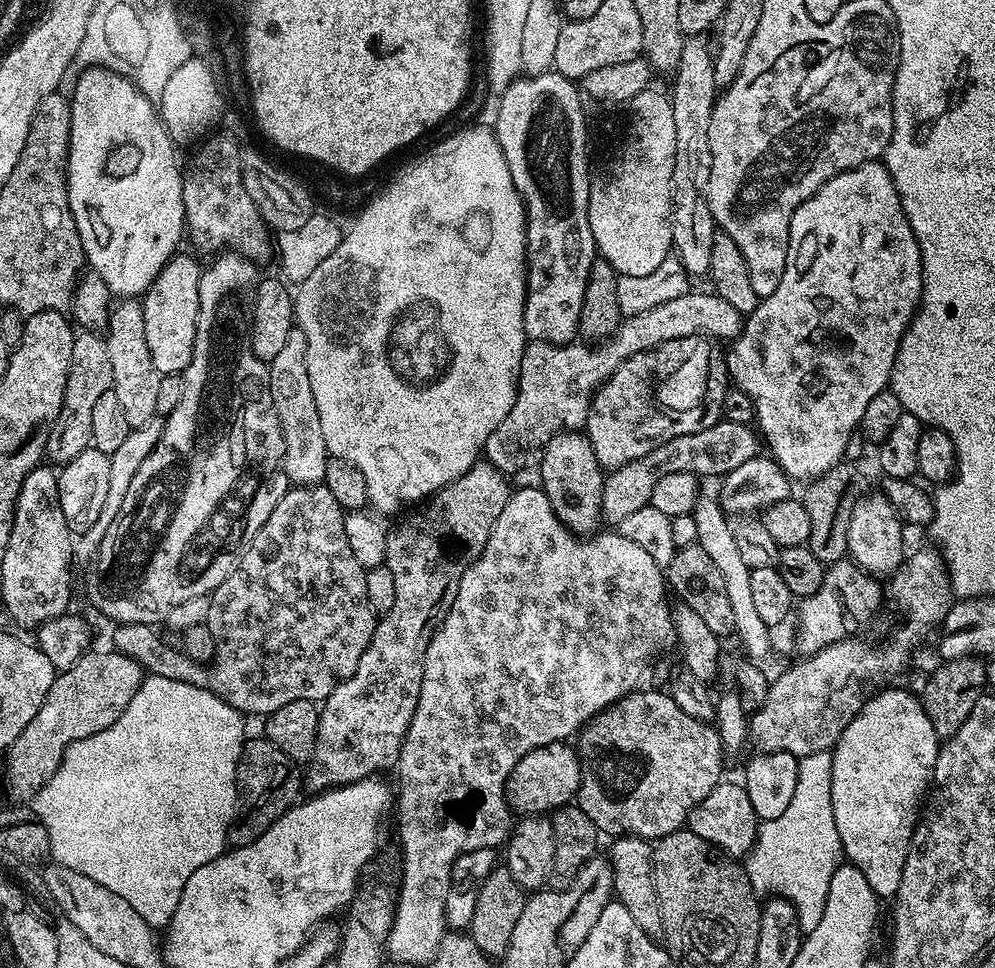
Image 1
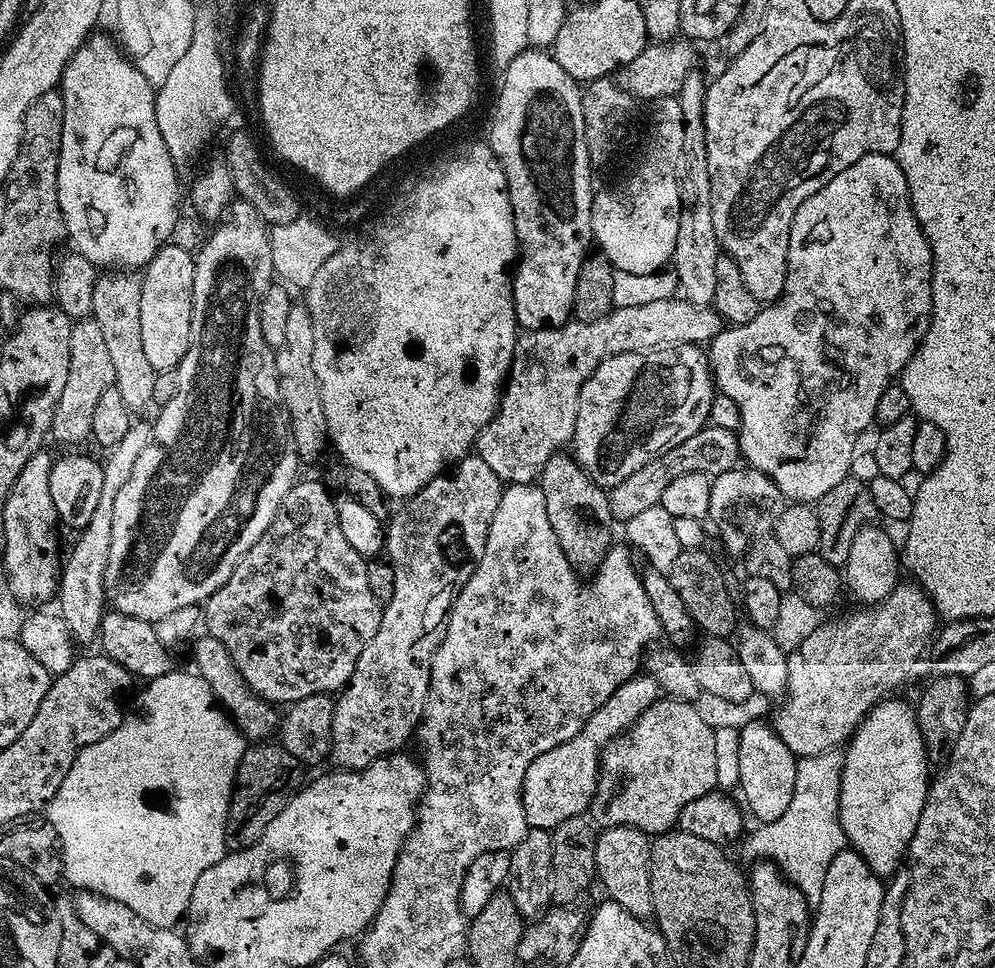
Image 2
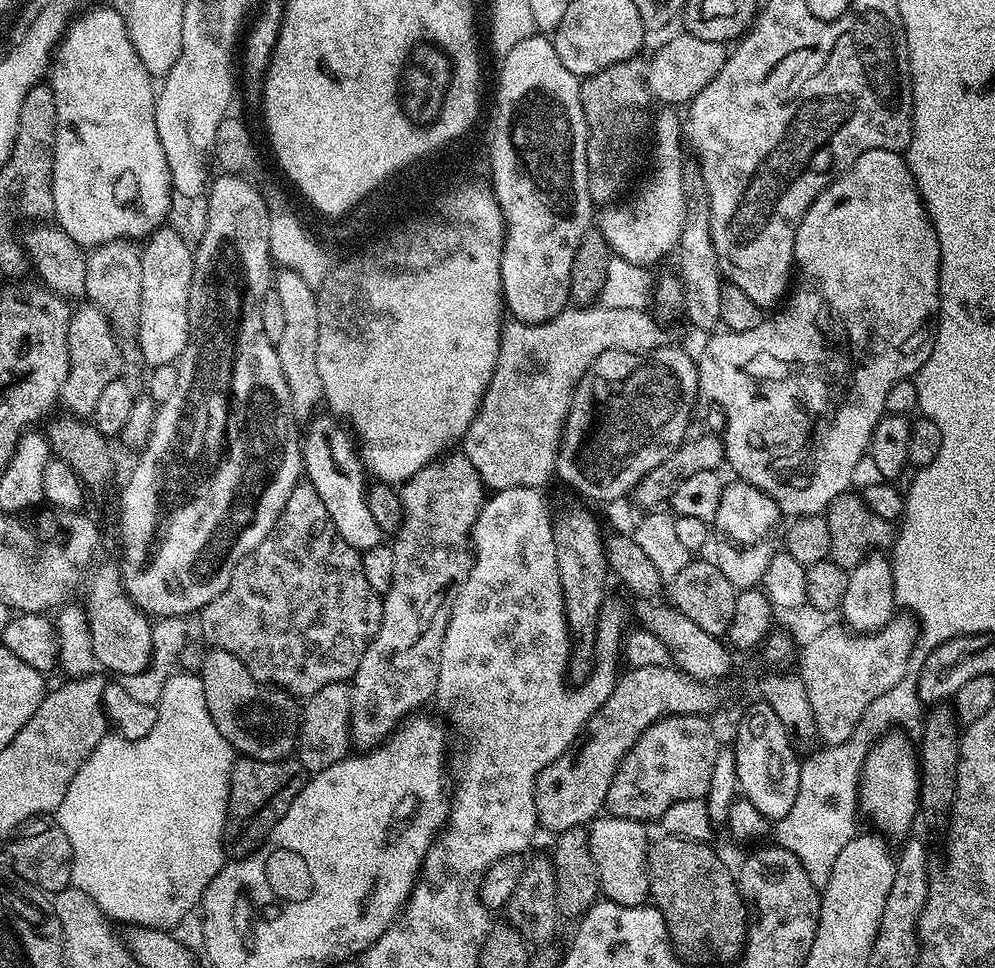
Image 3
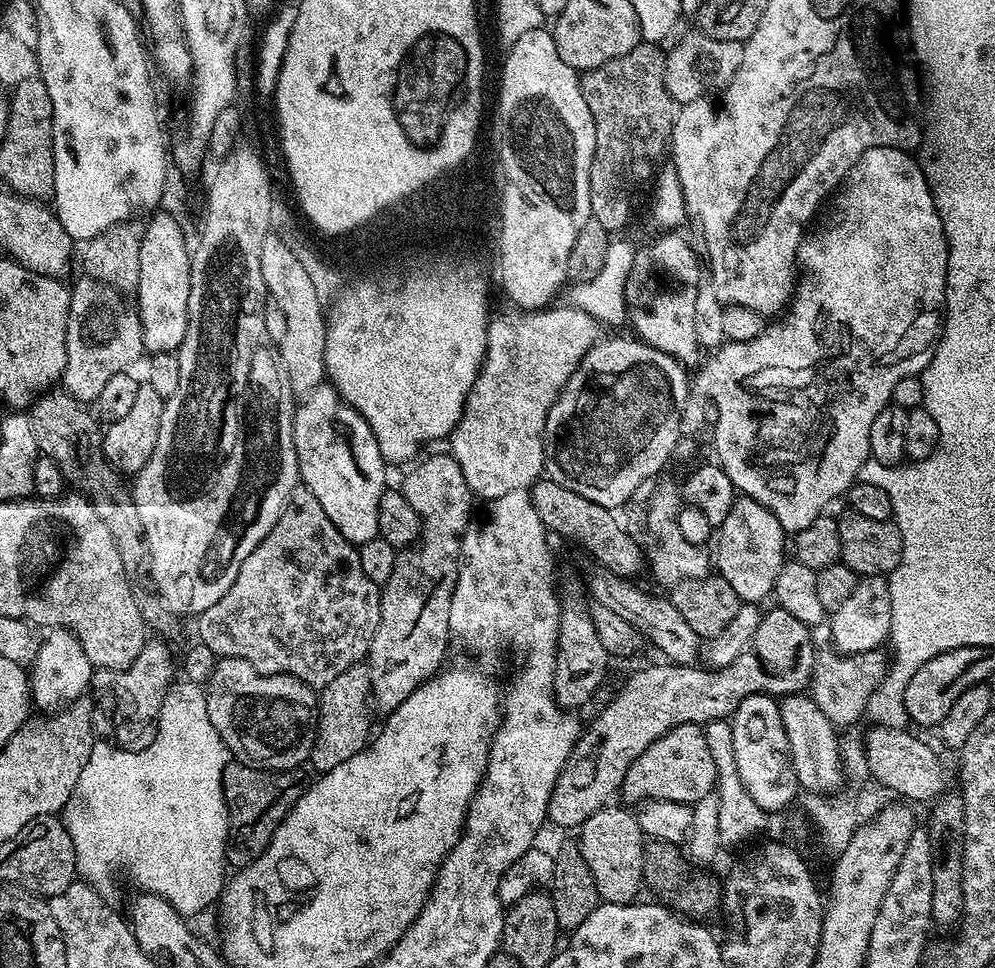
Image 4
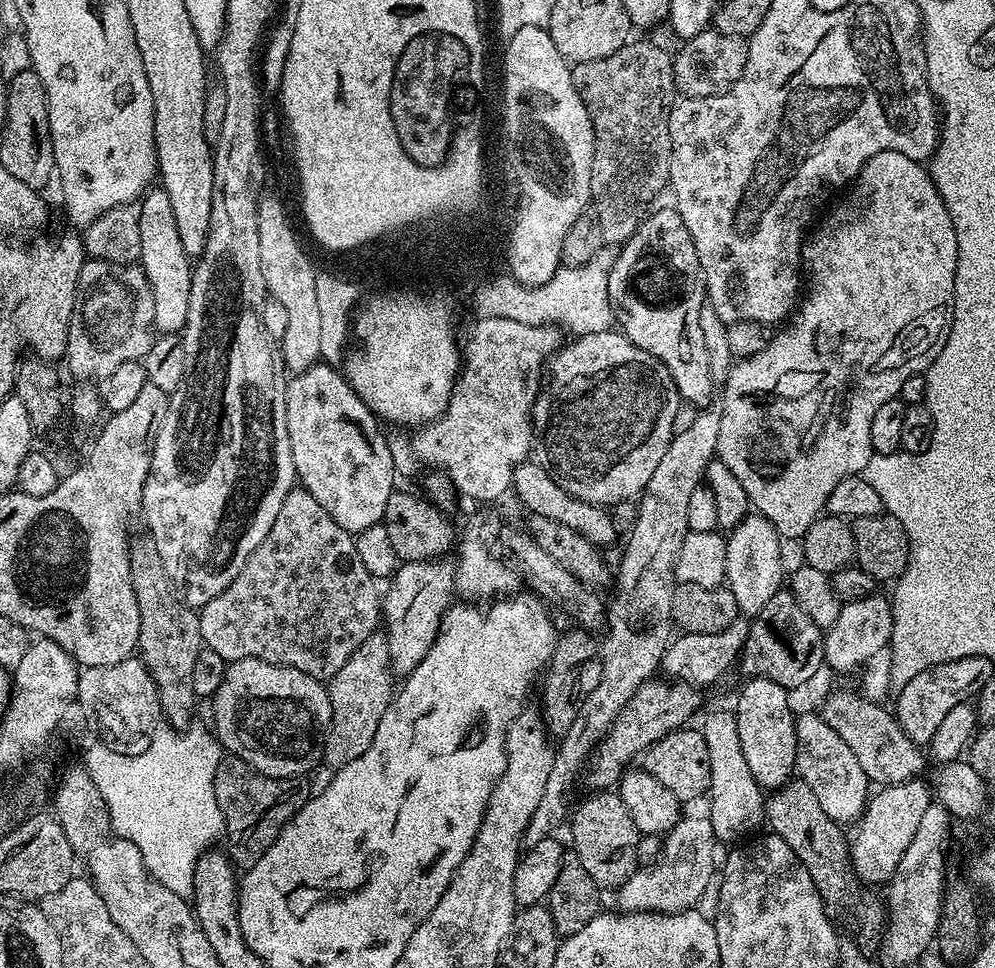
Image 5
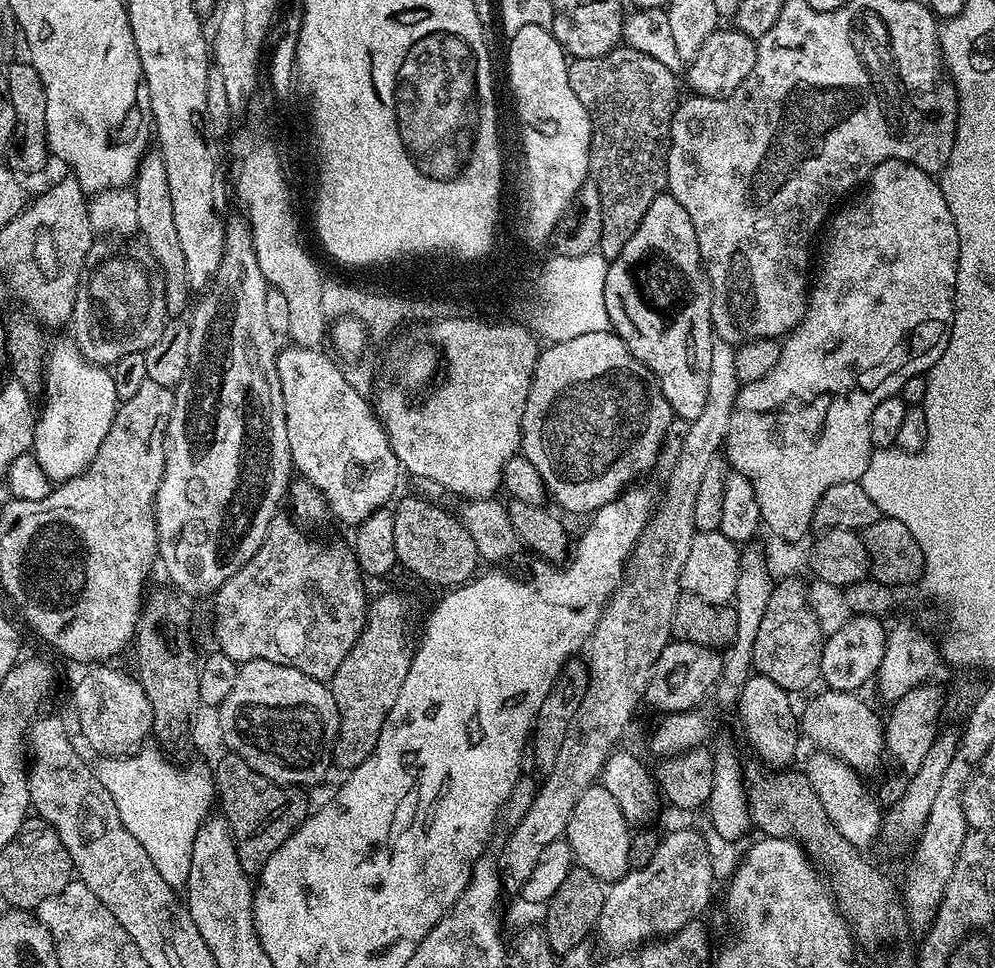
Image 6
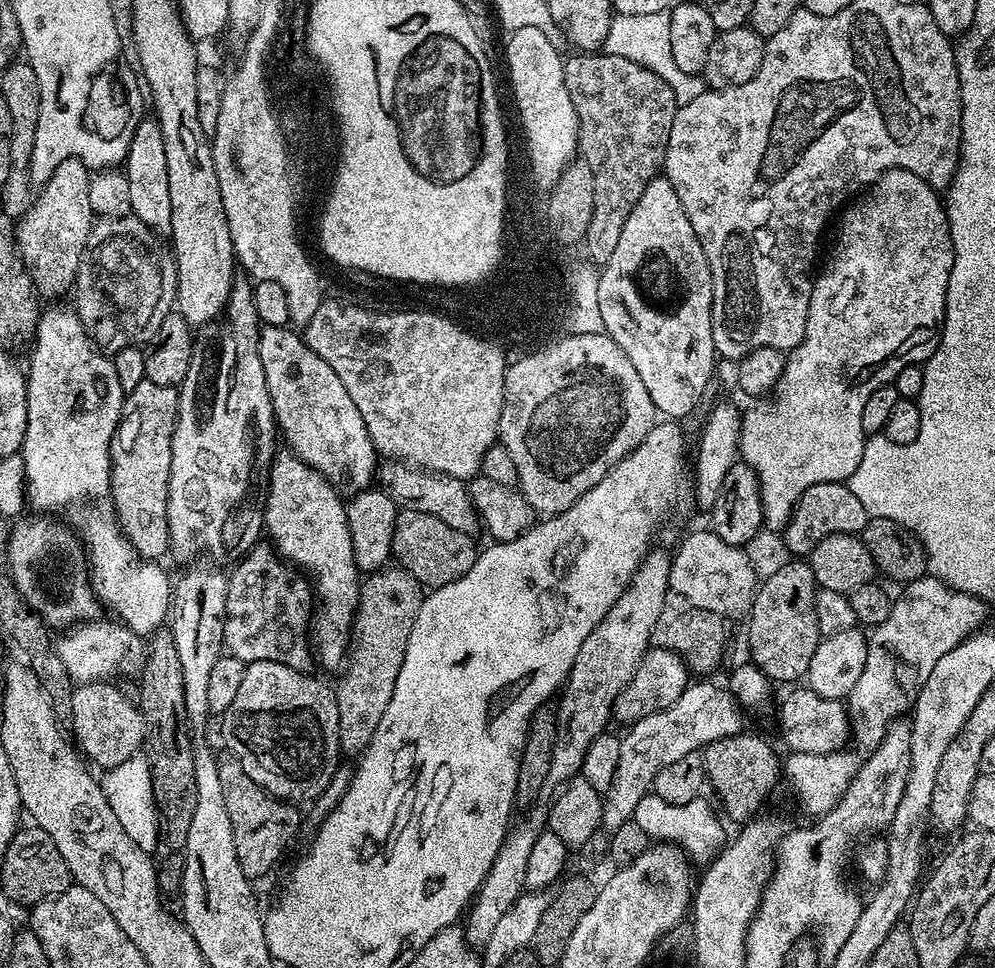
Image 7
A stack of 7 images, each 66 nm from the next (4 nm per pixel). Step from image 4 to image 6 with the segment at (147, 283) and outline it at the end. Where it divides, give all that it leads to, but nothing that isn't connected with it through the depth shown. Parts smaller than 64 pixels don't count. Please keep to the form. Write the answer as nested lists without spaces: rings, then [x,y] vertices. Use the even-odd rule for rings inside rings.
[[[159,150],[144,153],[137,166],[134,179],[134,191],[138,198],[138,232],[144,235],[144,244],[148,252],[157,260],[164,282],[164,307],[169,313],[180,314],[190,304],[188,295],[188,275],[184,269],[182,245],[178,243],[178,229],[174,226],[174,206],[170,202],[170,182],[166,182],[166,162],[162,162]]]

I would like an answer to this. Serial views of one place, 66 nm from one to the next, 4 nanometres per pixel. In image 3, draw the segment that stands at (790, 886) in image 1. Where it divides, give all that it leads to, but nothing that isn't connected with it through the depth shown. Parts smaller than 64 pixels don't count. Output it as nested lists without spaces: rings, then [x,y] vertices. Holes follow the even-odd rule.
[[[900,683],[896,688],[876,698],[866,708],[850,738],[840,745],[825,747],[824,752],[801,763],[798,798],[794,798],[794,807],[790,814],[775,821],[775,843],[790,850],[790,854],[798,858],[802,870],[816,889],[823,889],[824,883],[830,878],[830,870],[834,870],[834,858],[838,858],[842,846],[846,846],[846,842],[850,842],[852,837],[857,835],[860,771],[869,747],[889,730],[909,730],[908,728],[912,727],[915,729],[922,720],[921,704],[922,701],[915,691],[907,683]]]

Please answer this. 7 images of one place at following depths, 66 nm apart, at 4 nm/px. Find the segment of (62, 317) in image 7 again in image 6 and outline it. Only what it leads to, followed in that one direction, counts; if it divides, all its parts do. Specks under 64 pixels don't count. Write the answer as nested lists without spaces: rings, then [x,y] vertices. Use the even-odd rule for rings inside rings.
[[[60,340],[46,352],[43,400],[44,405],[38,408],[36,429],[32,432],[32,455],[49,481],[63,482],[82,475],[92,464],[94,454],[98,454],[102,438],[110,434],[110,426],[116,417],[118,401],[111,371],[91,364],[77,350],[75,340]]]

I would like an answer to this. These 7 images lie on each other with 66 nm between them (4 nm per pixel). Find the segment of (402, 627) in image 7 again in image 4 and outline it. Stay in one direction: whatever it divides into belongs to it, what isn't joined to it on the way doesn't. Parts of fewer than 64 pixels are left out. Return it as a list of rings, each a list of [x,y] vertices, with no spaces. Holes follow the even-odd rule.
[[[363,663],[350,666],[334,678],[325,688],[318,692],[318,719],[316,721],[316,741],[312,743],[312,755],[310,757],[311,767],[316,767],[317,773],[329,772],[334,770],[334,766],[342,766],[346,758],[354,758],[354,754],[367,746],[370,739],[368,727],[372,724],[372,716],[368,713],[368,704],[370,708],[370,697],[372,694],[372,679],[368,677],[368,669]]]

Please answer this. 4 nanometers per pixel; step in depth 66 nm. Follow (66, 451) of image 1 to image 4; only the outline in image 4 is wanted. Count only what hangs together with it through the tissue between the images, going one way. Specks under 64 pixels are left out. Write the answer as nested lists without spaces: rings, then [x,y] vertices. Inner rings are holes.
[[[83,278],[71,285],[72,301],[66,322],[66,370],[63,391],[81,402],[95,402],[114,374],[127,372],[139,356],[145,355],[140,313],[126,301],[125,293],[101,280]]]

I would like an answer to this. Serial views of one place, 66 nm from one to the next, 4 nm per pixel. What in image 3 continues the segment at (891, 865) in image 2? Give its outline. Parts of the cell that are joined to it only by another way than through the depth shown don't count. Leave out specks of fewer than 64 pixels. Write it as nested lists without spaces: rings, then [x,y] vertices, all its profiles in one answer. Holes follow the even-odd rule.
[[[889,730],[875,744],[869,747],[860,771],[858,808],[877,824],[885,837],[909,835],[912,823],[918,820],[920,803],[920,770],[914,755],[914,744],[907,740],[900,730]]]

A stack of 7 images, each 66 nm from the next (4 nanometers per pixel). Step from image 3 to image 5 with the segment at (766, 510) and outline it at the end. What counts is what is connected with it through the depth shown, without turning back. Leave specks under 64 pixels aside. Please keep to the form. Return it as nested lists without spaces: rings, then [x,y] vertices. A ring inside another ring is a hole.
[[[759,514],[745,516],[738,527],[727,533],[724,542],[726,546],[726,574],[724,579],[728,591],[734,594],[736,611],[741,617],[756,617],[764,609],[766,602],[770,602],[770,598],[774,598],[774,594],[781,592],[782,585],[786,580],[786,572],[784,576],[784,560],[780,557],[780,544],[782,545],[782,537],[776,533],[771,522]]]

